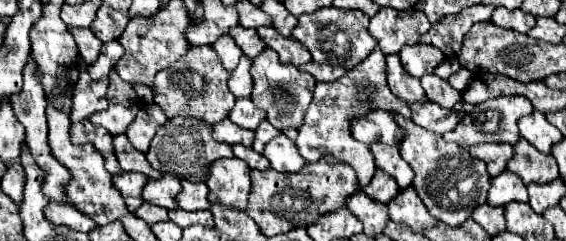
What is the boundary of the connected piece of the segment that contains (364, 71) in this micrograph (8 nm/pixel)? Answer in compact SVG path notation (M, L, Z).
M376 46L364 62L360 62L352 70L348 70L336 82L318 82L316 84L314 98L304 116L304 124L298 128L298 138L296 138L296 146L302 154L302 158L306 162L316 162L320 156L334 156L340 162L344 162L356 170L360 186L368 184L376 170L376 164L374 164L370 148L352 138L352 134L348 130L348 116L360 116L360 114L366 114L368 110L378 110L378 108L388 110L388 112L398 112L404 118L410 118L408 104L404 100L396 98L386 84L386 60L384 60L382 50Z

